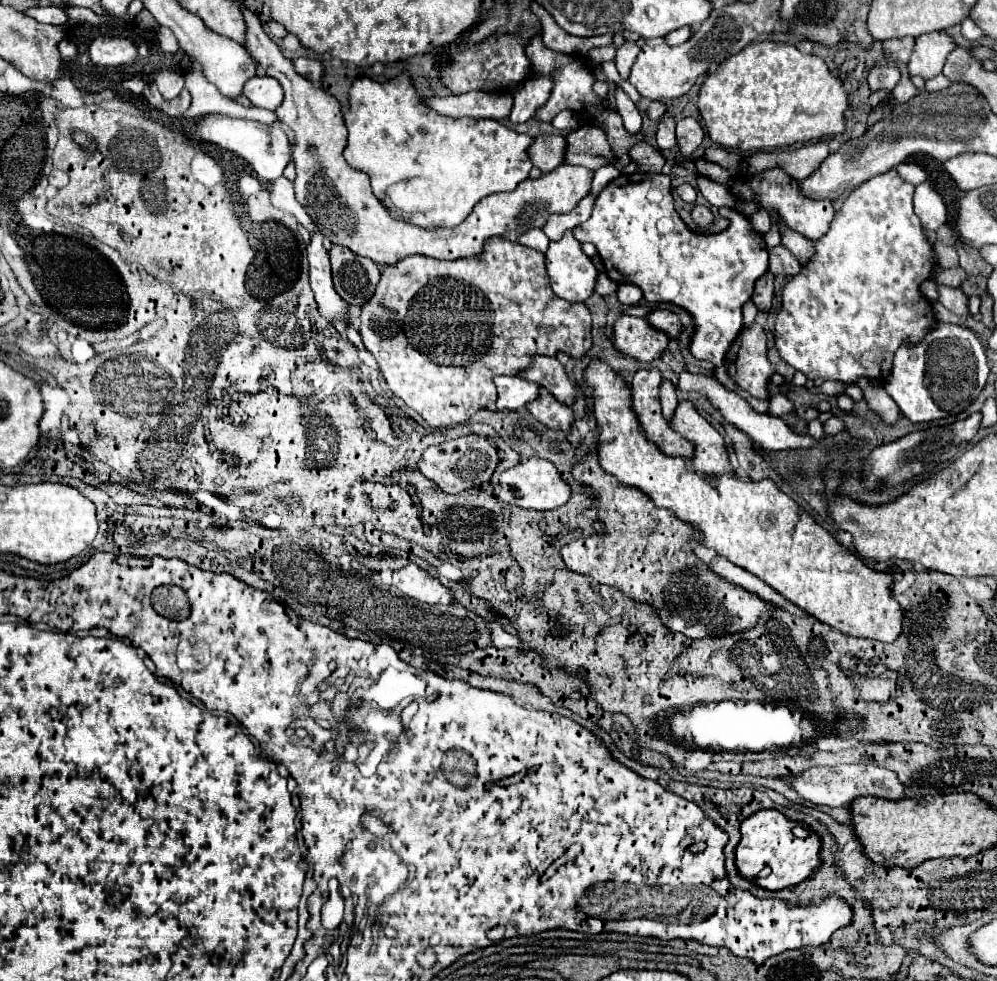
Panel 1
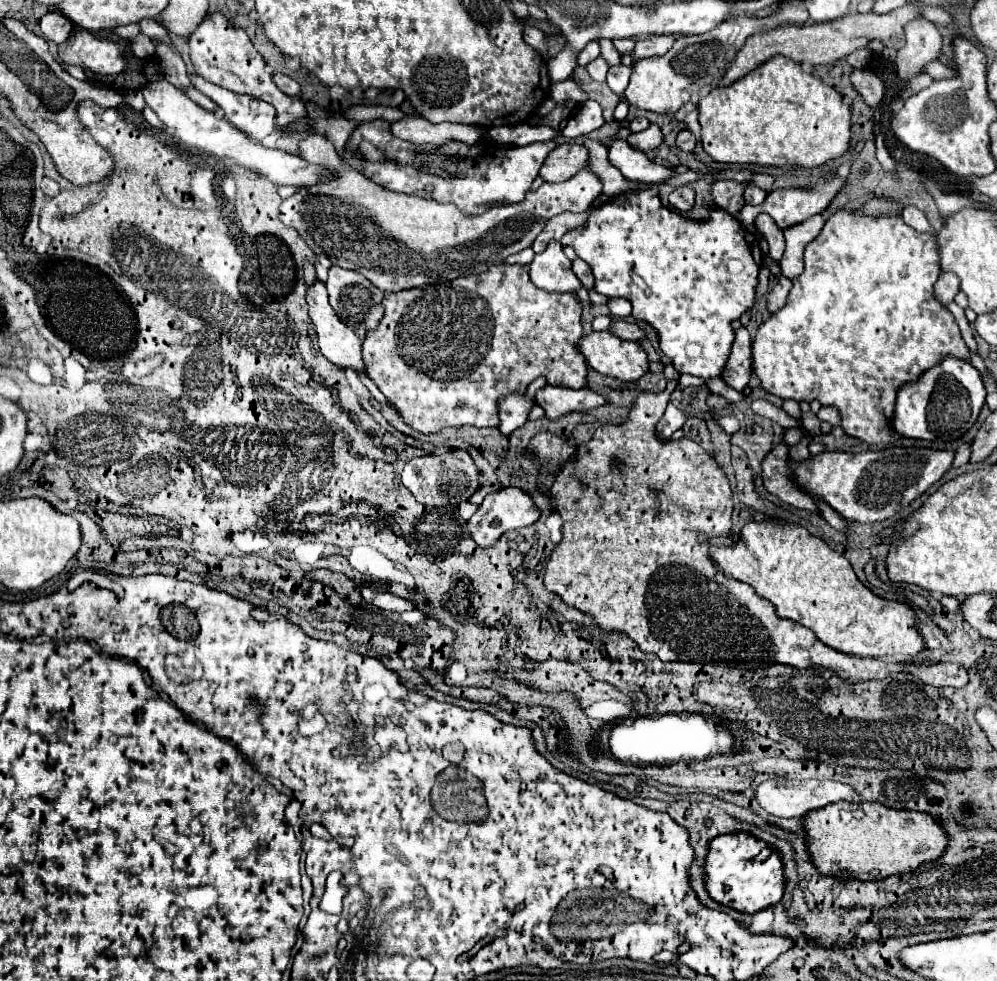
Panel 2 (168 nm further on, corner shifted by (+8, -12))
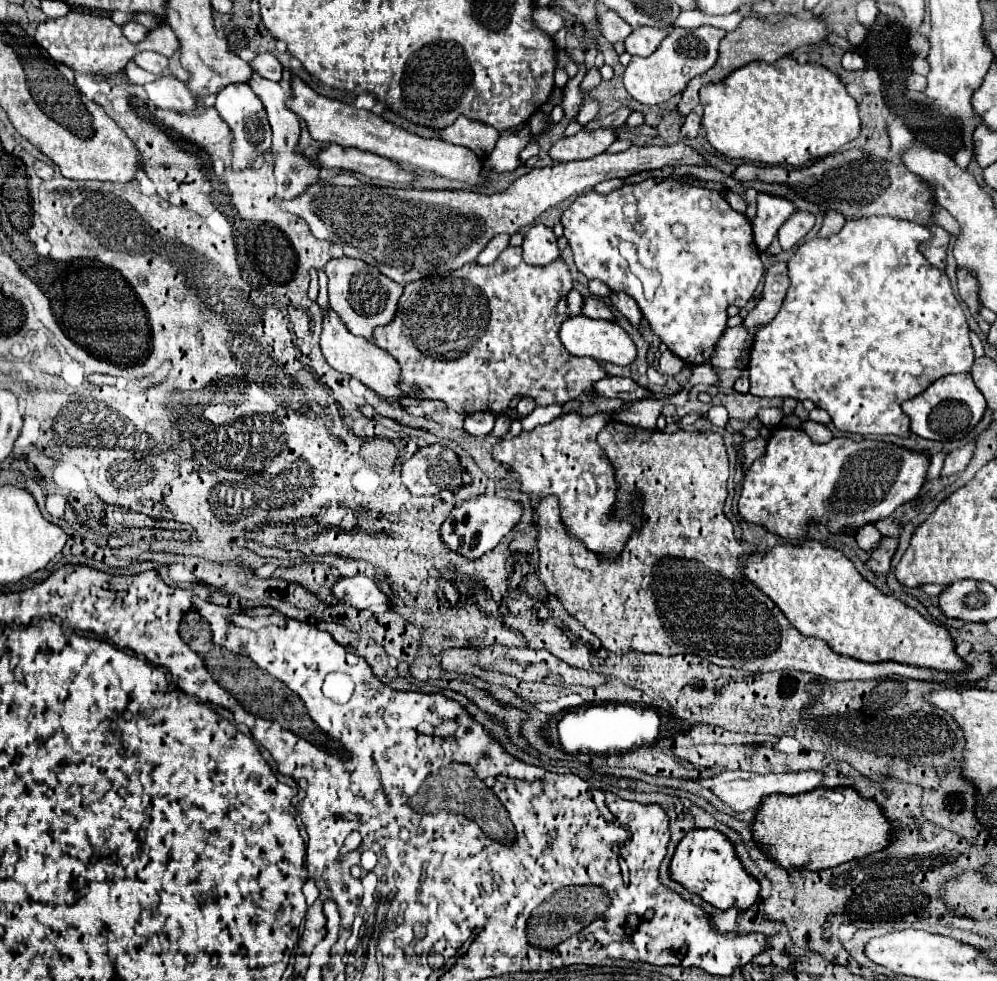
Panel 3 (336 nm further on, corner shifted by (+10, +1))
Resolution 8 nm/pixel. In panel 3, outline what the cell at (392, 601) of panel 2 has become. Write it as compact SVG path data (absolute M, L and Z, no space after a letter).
M367 576L339 578L333 584L333 594L339 602L345 602L353 608L369 608L377 604L387 604L387 596Z

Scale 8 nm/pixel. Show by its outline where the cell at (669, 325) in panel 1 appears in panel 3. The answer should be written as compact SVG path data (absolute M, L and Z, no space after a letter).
M587 296L583 298L583 314L589 318L601 318L601 320L613 320L611 310L607 308L607 304L595 296Z

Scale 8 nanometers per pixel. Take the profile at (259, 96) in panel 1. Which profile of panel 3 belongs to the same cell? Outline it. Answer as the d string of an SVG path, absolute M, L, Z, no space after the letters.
M231 84L227 88L223 88L217 94L217 102L215 108L219 112L219 116L229 124L231 132L233 132L233 144L231 144L231 154L233 154L233 164L231 168L235 172L245 170L247 166L251 166L259 156L265 156L271 152L271 126L265 114L265 108L261 104L261 100L253 94L251 86L243 86L243 84Z

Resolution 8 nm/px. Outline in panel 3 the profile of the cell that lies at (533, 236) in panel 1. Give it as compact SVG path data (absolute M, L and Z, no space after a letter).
M497 234L497 238L493 238L493 242L489 242L489 246L485 246L485 250L477 256L477 264L491 264L493 260L497 260L497 256L509 246L509 234Z

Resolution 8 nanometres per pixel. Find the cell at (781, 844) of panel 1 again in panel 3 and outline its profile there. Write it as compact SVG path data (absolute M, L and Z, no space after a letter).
M717 830L689 832L677 844L677 850L675 850L675 854L671 858L671 866L669 866L669 876L671 876L671 880L679 882L689 892L701 896L707 904L711 904L719 910L737 908L743 912L757 902L757 894L759 894L759 882L743 870L737 854L735 854L735 848Z

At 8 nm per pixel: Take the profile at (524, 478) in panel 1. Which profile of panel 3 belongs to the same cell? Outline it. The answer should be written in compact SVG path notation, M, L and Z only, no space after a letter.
M477 496L467 502L463 502L459 508L453 508L447 520L441 524L441 540L443 546L451 552L457 552L465 556L467 560L477 560L483 554L491 552L505 534L513 530L513 526L521 518L521 504L509 500L509 498L499 498L499 496Z

